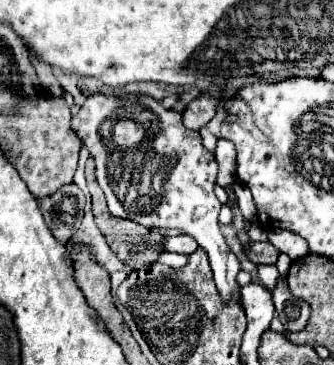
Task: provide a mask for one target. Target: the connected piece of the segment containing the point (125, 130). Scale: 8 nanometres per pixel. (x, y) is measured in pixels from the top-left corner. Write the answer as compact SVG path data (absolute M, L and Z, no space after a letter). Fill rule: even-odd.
M93 94L81 106L79 114L73 116L71 126L95 158L97 182L105 192L109 212L147 228L175 228L193 236L209 254L221 300L225 304L233 302L233 292L241 288L237 284L241 264L219 230L221 202L213 192L217 162L205 150L201 134L185 128L181 114L165 110L161 102L143 94ZM115 114L129 116L121 118Z

